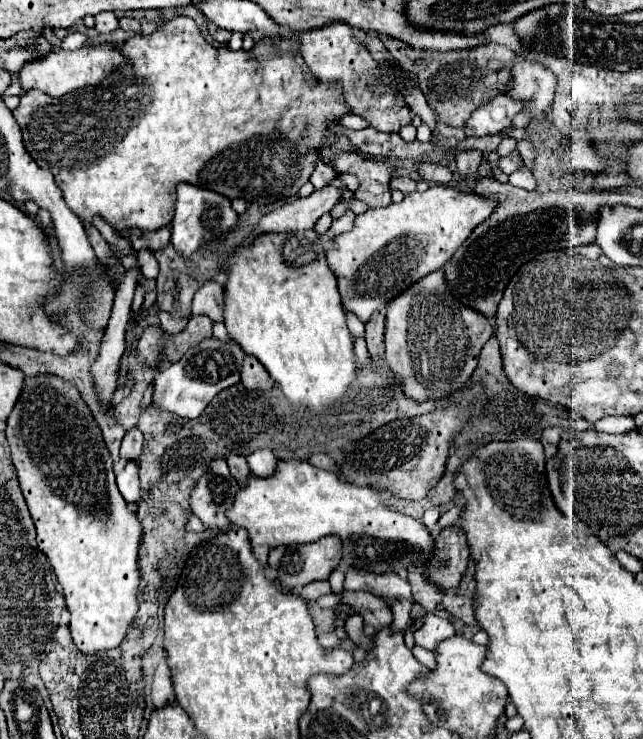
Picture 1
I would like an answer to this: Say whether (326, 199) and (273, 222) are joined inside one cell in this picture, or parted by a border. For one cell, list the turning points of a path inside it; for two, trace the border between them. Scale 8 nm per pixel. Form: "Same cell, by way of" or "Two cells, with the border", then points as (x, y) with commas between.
Same cell, by way of (299, 207)

